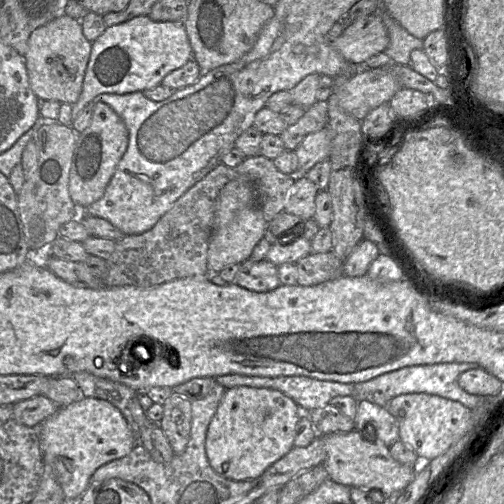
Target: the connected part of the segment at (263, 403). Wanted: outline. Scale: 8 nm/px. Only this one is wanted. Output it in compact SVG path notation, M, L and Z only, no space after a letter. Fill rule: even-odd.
M249 386L226 389L206 435L211 467L230 480L260 477L294 447L296 427L303 414L298 404L279 390Z

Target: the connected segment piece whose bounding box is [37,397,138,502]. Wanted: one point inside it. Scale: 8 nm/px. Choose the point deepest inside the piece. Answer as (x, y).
(75, 441)

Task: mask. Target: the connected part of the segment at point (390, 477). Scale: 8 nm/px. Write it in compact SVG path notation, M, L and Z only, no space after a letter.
M355 429L350 432L337 432L322 436L326 447L326 459L322 464L329 478L338 484L362 489L378 489L386 497L394 498L411 483L415 476L413 467L393 459L389 447L382 443L365 440Z

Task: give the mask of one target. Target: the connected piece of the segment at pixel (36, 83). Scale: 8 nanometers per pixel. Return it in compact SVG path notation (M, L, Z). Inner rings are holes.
M67 14L59 15L35 29L29 37L24 57L30 87L37 98L40 101L75 103L82 92L91 47L92 42L83 35L80 20Z

